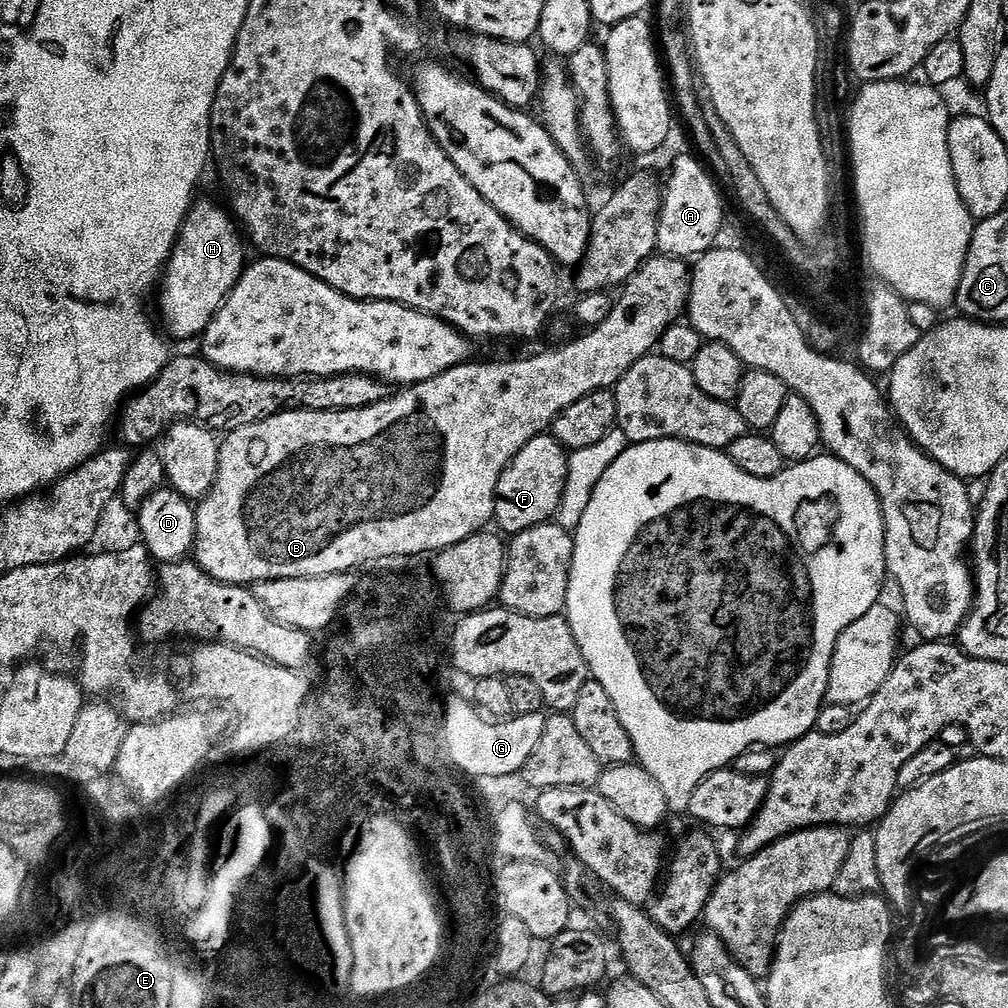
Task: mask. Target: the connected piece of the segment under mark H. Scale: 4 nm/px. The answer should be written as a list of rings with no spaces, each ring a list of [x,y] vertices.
[[[197,199],[188,209],[188,217],[185,218],[180,233],[176,235],[176,244],[172,247],[172,254],[168,257],[167,264],[164,265],[162,283],[158,288],[160,316],[164,319],[163,331],[176,340],[188,340],[191,336],[199,337],[208,327],[209,321],[216,316],[219,308],[223,306],[224,299],[232,292],[232,287],[240,281],[240,275],[244,273],[245,241],[242,239],[242,232],[237,221],[225,209],[224,212],[212,200]]]

